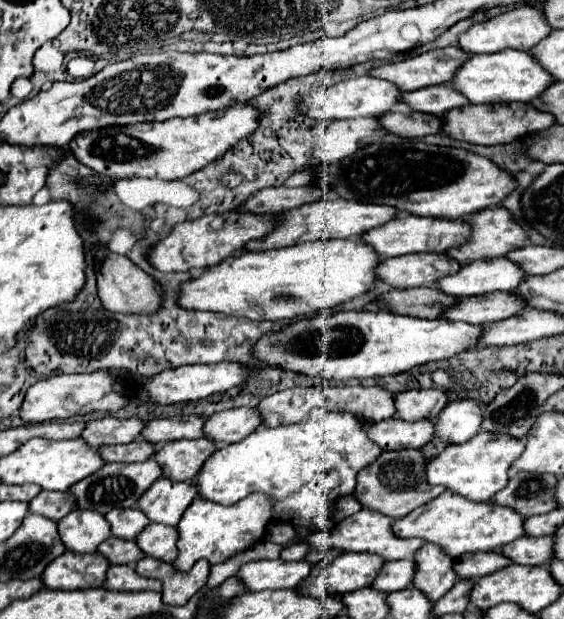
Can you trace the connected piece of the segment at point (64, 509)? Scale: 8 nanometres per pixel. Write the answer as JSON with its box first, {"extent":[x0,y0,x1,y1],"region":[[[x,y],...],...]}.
{"extent":[29,490,75,522],"region":[[[43,490],[39,496],[35,496],[35,500],[29,502],[29,512],[41,514],[55,522],[59,522],[73,510],[75,510],[75,496],[71,496],[71,492]]]}

